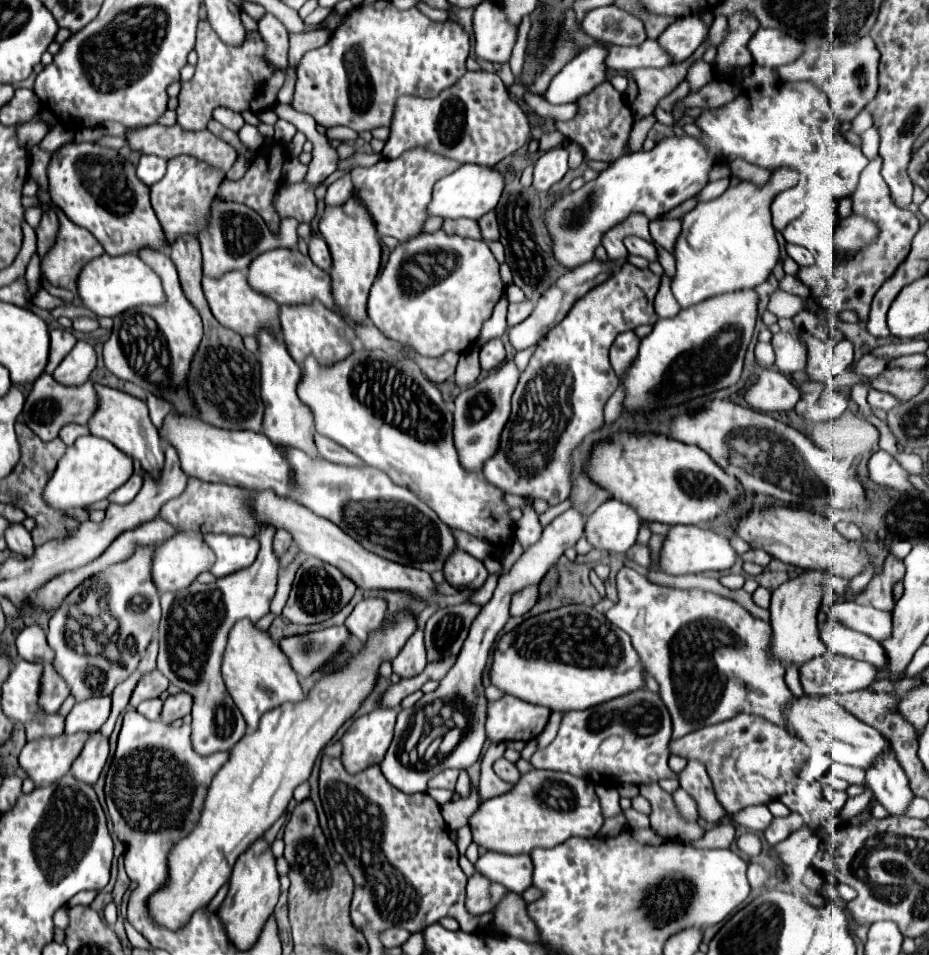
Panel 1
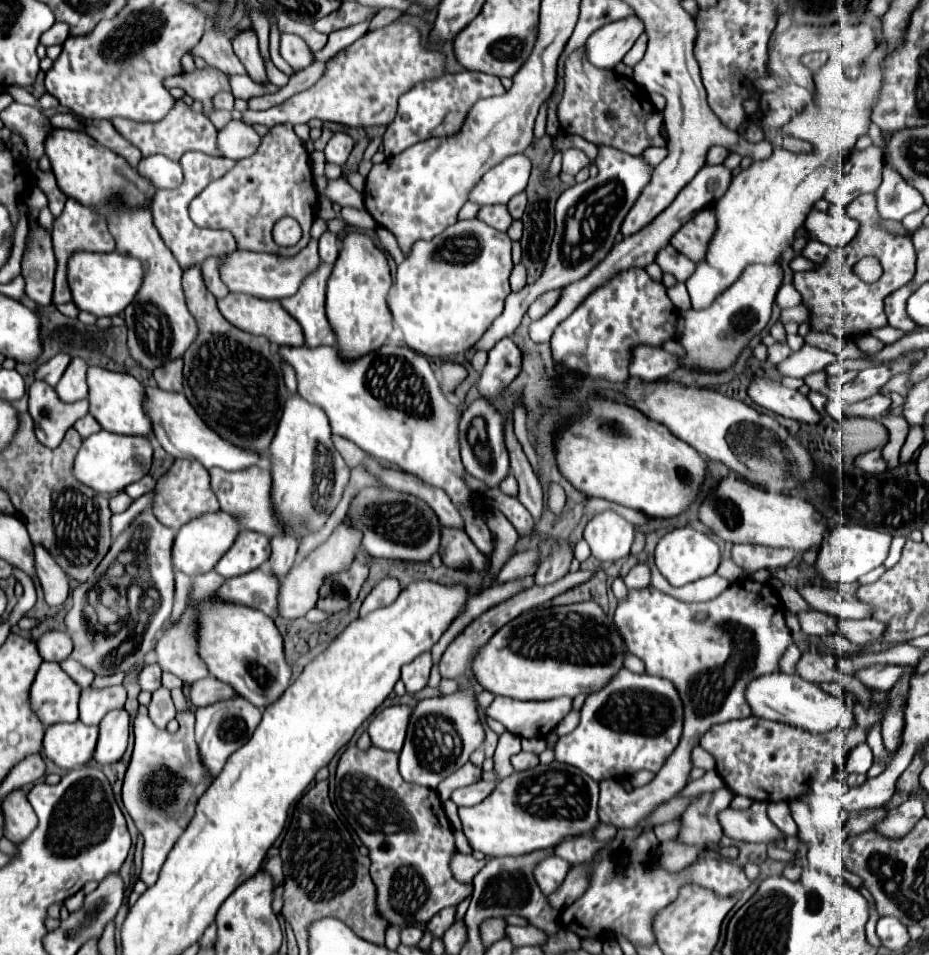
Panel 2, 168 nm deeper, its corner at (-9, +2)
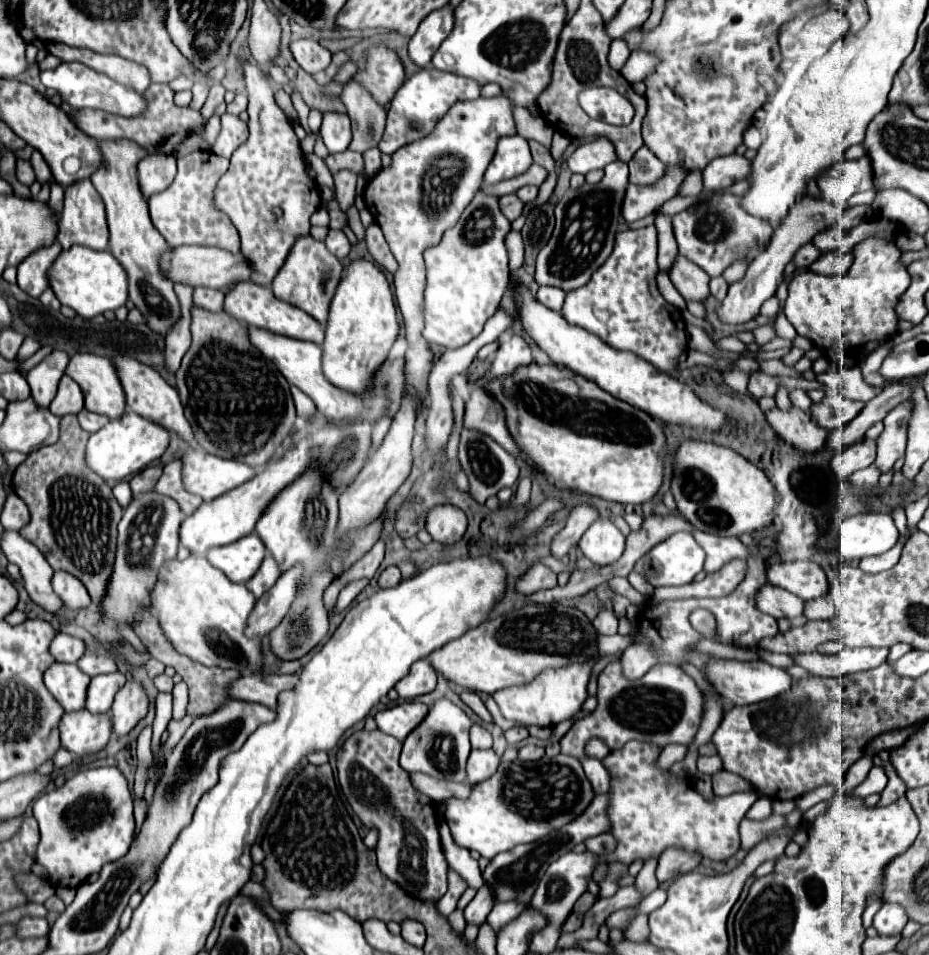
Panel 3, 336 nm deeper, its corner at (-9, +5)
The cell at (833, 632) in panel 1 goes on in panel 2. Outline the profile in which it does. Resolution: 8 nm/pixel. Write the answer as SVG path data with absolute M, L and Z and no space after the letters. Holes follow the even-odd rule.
M803 610L795 614L801 630L809 636L827 636L827 634L837 634L839 632L839 620L833 618L831 614L823 614L817 610Z

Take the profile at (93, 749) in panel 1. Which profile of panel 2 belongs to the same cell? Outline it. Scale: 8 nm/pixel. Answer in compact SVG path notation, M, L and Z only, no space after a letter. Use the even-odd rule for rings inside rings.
M125 708L111 710L99 724L99 742L93 760L97 764L117 762L127 748L129 738L129 712Z

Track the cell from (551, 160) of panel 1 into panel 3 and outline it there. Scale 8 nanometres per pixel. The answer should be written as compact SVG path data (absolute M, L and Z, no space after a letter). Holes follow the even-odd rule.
M607 137L597 139L597 143L589 143L585 147L577 147L569 159L567 159L567 167L571 169L571 173L589 173L593 169L603 169L609 159L615 159L615 149L609 143Z

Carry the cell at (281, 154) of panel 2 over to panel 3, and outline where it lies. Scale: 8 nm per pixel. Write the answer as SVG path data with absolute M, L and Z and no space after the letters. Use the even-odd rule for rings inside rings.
M251 57L245 59L243 71L249 91L249 139L231 155L231 165L217 183L213 205L237 227L241 251L245 251L249 263L257 267L257 279L253 281L271 285L295 241L309 235L309 217L321 207L321 195L317 183L309 177L293 125L275 103L275 91L267 69ZM275 207L283 211L281 219L275 217Z

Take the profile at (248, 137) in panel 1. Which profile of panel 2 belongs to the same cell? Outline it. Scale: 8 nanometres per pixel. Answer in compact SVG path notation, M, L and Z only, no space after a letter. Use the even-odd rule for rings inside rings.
M231 120L217 132L217 148L225 158L233 160L251 156L259 142L261 136L253 130L253 126L247 126L241 120Z

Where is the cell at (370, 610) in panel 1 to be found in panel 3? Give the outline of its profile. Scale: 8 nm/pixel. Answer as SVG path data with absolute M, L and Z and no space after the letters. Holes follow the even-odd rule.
M387 567L381 577L379 577L379 587L381 589L389 589L389 587L395 587L397 583L401 581L401 573L397 567Z

